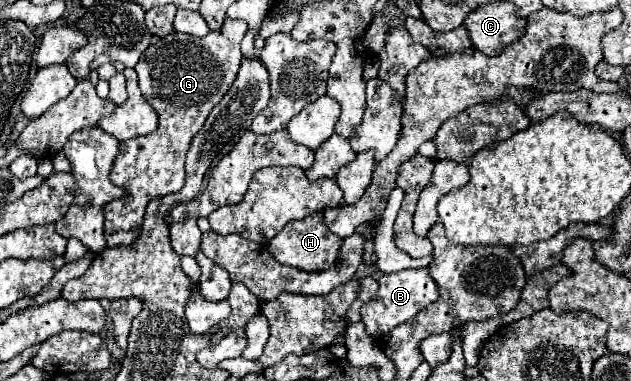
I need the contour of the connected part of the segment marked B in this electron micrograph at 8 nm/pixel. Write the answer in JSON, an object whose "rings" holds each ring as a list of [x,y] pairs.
{"rings":[[[409,268],[409,270],[395,272],[395,274],[383,274],[379,278],[379,290],[377,290],[375,298],[371,302],[363,304],[363,308],[361,308],[361,320],[365,322],[367,334],[373,336],[377,342],[383,342],[395,326],[413,318],[417,312],[421,312],[423,308],[433,304],[437,298],[439,298],[437,284],[429,276],[427,268],[415,268],[415,270]]]}

